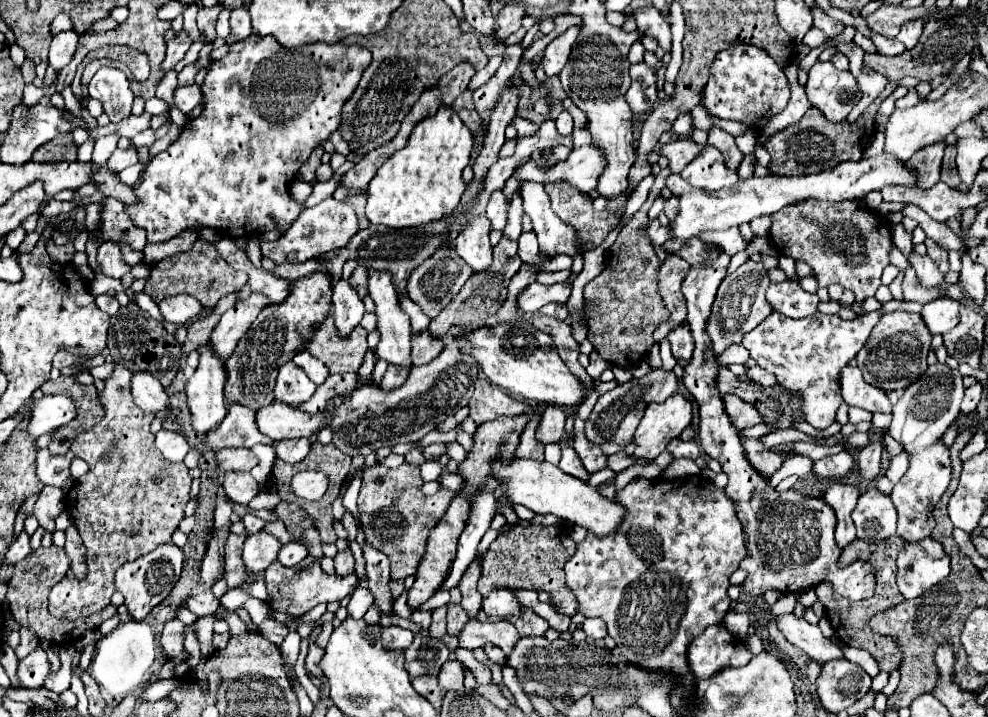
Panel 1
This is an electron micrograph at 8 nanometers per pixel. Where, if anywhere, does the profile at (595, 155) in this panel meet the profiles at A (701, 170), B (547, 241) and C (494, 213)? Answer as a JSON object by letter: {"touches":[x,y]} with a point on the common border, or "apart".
{"A":"apart","B":{"touches":[529,180]},"C":{"touches":[505,197]}}

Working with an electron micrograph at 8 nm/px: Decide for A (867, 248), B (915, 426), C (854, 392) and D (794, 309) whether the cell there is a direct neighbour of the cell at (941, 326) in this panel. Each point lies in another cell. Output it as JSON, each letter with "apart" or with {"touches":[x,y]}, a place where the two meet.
{"A":"apart","B":"apart","C":"apart","D":"apart"}

